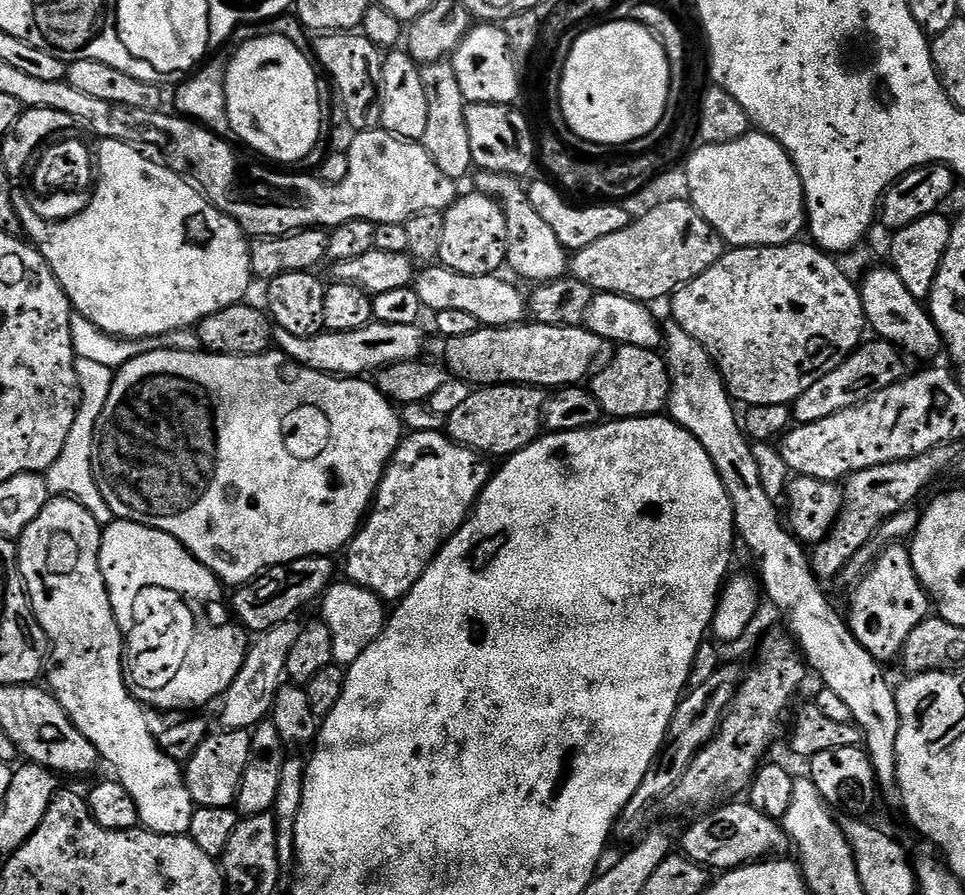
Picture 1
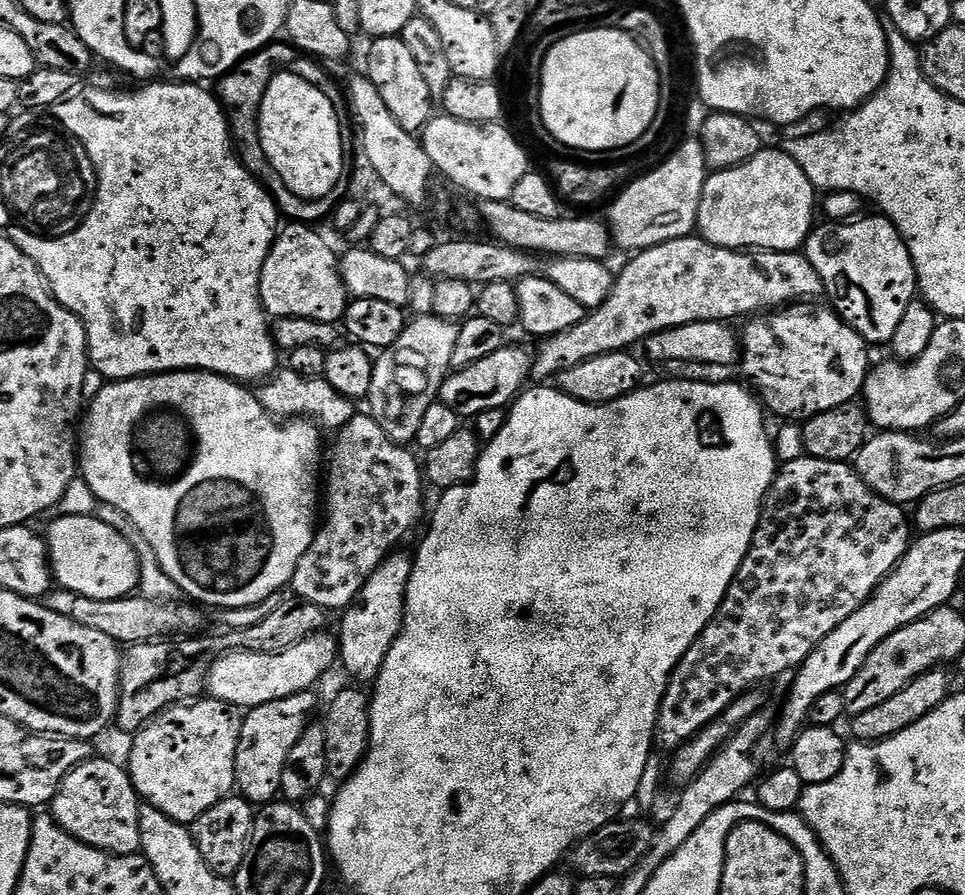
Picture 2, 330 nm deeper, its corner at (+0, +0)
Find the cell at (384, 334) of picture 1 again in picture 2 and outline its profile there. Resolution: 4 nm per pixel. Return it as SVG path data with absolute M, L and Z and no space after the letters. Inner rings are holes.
M693 234L674 238L670 242L662 242L653 248L645 248L637 252L621 272L615 273L612 281L612 293L602 302L602 306L591 309L578 322L578 326L570 326L570 330L562 330L562 334L554 334L543 341L544 344L530 360L530 372L537 381L544 382L547 376L559 378L570 366L582 366L590 358L598 358L602 354L622 352L631 349L631 344L639 345L648 337L665 332L678 326L686 326L694 322L710 322L723 320L733 322L739 316L752 318L757 314L767 314L781 308L795 306L801 302L816 302L825 295L822 278L814 270L803 251L765 252L763 250L737 250L714 246L703 236Z

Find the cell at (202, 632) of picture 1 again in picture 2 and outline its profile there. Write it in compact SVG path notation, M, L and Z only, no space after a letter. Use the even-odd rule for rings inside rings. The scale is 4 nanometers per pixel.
M61 516L46 531L48 563L59 587L95 600L122 600L133 595L140 582L140 563L126 538L96 517Z

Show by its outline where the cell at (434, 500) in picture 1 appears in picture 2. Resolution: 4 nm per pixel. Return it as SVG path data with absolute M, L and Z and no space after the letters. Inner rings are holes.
M397 550L387 556L370 574L366 586L358 594L358 598L349 608L343 609L338 631L338 660L353 676L353 681L375 681L376 675L382 670L382 662L386 662L386 654L390 654L390 646L398 638L404 621L404 603L406 590L412 573L413 557Z

